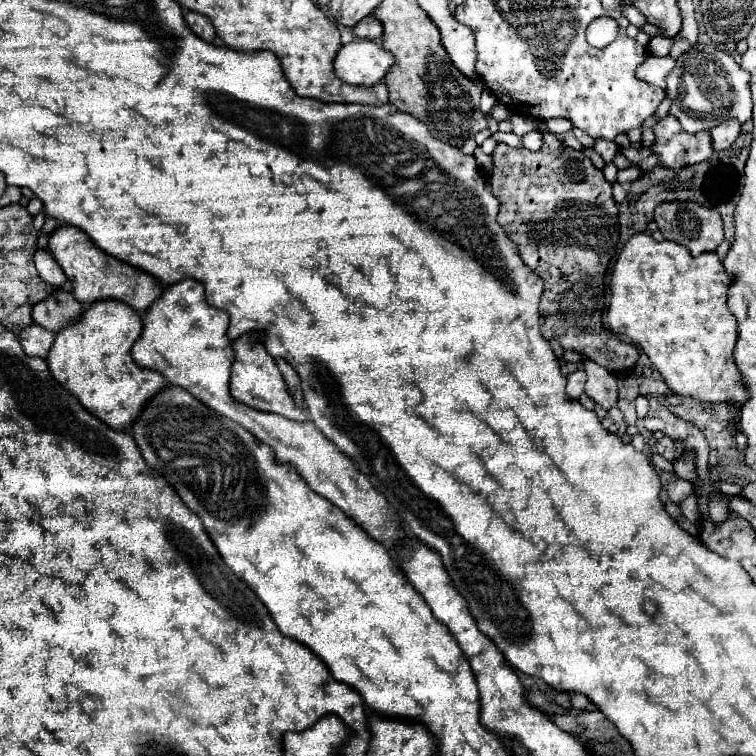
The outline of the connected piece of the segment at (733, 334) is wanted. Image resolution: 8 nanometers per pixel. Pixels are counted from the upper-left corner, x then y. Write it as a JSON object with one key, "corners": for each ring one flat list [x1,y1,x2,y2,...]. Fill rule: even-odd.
{"corners":[[640,232,628,240,614,266,608,328,616,336,638,344,648,354,658,372,666,378,666,384,674,394,716,404,730,402,740,408,748,400,748,390,732,356,738,340,736,318,726,306,732,278,734,276,724,270,716,252,692,256,682,244,672,240,656,242,652,236]]}

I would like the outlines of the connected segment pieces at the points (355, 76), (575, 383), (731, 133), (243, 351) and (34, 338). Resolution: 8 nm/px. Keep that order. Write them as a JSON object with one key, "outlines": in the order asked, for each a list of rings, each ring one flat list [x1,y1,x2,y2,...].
{"outlines":[[[350,42,338,50,336,74,346,84,370,88,374,84,384,82,394,62,394,56,388,50,384,50,380,42]],[[576,370,574,374,568,376,568,386,566,392,570,398,578,398,584,392,584,382,586,382,586,372,584,370]],[[726,120,724,124,718,124,716,128,710,130,712,148,714,148,716,152,730,148,730,146,736,142,738,134,740,134,740,124,738,124,738,120]],[[254,334,242,336,240,340,236,340,234,352,236,352,236,360,232,364,232,382,230,382,230,390,232,390,234,400,238,400,246,406,252,406,254,410,280,414,288,420,290,418,296,422,308,420,308,414,304,412,304,408,292,400,288,386,284,384,284,378,280,376,280,370,274,364,274,358,268,356,268,352,264,350,264,344,260,340,254,340]],[[32,324,32,326,24,328,18,334,18,338,20,338,20,344,22,344,22,348,24,348,24,352,28,356,46,358,50,348,52,348,52,344,54,344,56,334,46,330,46,328,42,328,42,326,38,326,38,324]]]}

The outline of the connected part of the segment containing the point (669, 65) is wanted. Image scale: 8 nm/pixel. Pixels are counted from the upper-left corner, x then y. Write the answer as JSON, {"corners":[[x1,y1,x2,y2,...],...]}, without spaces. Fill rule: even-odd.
{"corners":[[648,54,648,58,644,60,644,64,640,64,640,68,636,68,636,78,644,80,648,84,666,88,666,76,668,72,676,66,676,60,672,60,670,56,666,58,658,58]]}

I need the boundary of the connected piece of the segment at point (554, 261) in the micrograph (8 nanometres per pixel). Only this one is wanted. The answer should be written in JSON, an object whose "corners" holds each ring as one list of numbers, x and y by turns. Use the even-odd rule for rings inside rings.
{"corners":[[544,134,544,146,536,154,526,148,498,144,492,158,494,172,490,176,490,186,494,196,500,200,498,222,506,230,508,238,518,246,524,264,544,280,544,294,540,300,540,316,544,320,542,336,546,340,558,340,566,350,574,350,594,360,612,374,630,374,636,368,640,356,638,348,634,344,622,342,602,324,606,274,620,238,618,206,612,198,612,184,582,152,560,148,560,142,554,134]]}

